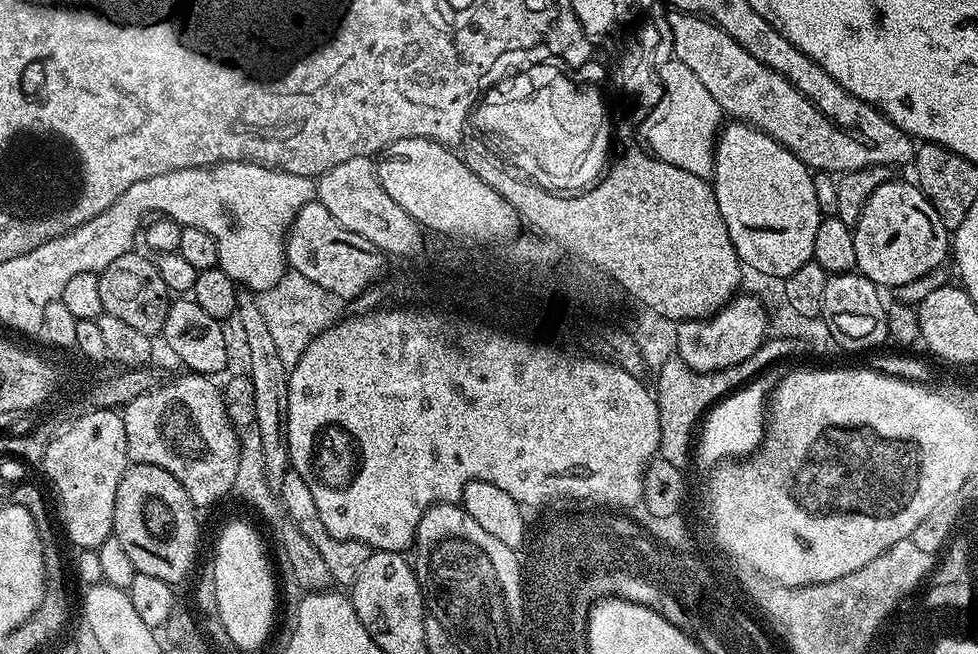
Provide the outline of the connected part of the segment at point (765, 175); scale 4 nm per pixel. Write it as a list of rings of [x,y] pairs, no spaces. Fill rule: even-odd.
[[[747,122],[726,124],[719,129],[714,144],[716,168],[712,171],[710,183],[716,195],[718,210],[726,222],[730,242],[734,242],[734,250],[745,269],[753,268],[764,276],[777,278],[794,274],[798,266],[806,266],[812,260],[814,234],[818,234],[822,219],[818,197],[814,194],[813,173],[789,148],[779,144],[775,136],[768,136]]]

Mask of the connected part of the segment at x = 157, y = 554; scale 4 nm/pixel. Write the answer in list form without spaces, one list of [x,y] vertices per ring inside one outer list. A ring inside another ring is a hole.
[[[133,463],[124,471],[122,482],[118,482],[112,535],[122,542],[137,572],[162,578],[162,582],[175,586],[179,576],[189,576],[184,570],[192,572],[195,565],[196,543],[200,540],[196,515],[196,505],[174,474],[158,466]]]

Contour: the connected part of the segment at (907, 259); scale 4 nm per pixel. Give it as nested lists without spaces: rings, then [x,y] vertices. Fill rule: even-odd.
[[[900,178],[878,186],[878,190],[870,194],[854,225],[852,237],[858,271],[877,286],[890,290],[922,278],[928,271],[943,265],[950,256],[950,232],[942,224],[937,210],[920,187]]]

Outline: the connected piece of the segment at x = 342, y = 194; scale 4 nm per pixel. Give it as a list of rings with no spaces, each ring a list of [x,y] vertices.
[[[359,156],[346,162],[338,162],[338,166],[328,169],[319,177],[316,194],[322,206],[339,222],[354,234],[362,234],[381,252],[396,256],[416,256],[425,251],[425,229],[402,206],[384,190],[378,182],[374,164],[369,157]]]

